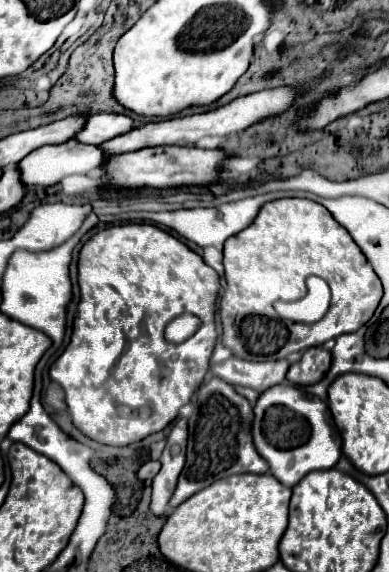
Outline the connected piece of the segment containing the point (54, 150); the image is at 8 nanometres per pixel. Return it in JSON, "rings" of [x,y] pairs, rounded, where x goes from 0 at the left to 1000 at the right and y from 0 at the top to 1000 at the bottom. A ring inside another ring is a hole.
{"rings":[[[183,243],[183,247],[167,247],[162,253],[116,253],[116,257],[80,264],[80,271],[69,271],[69,274],[59,274],[59,281],[49,281],[44,295],[49,295],[59,323],[126,327],[177,306],[234,306],[234,313],[244,313],[265,299],[265,285],[270,285],[270,271],[254,257],[213,253],[193,243]]]}

